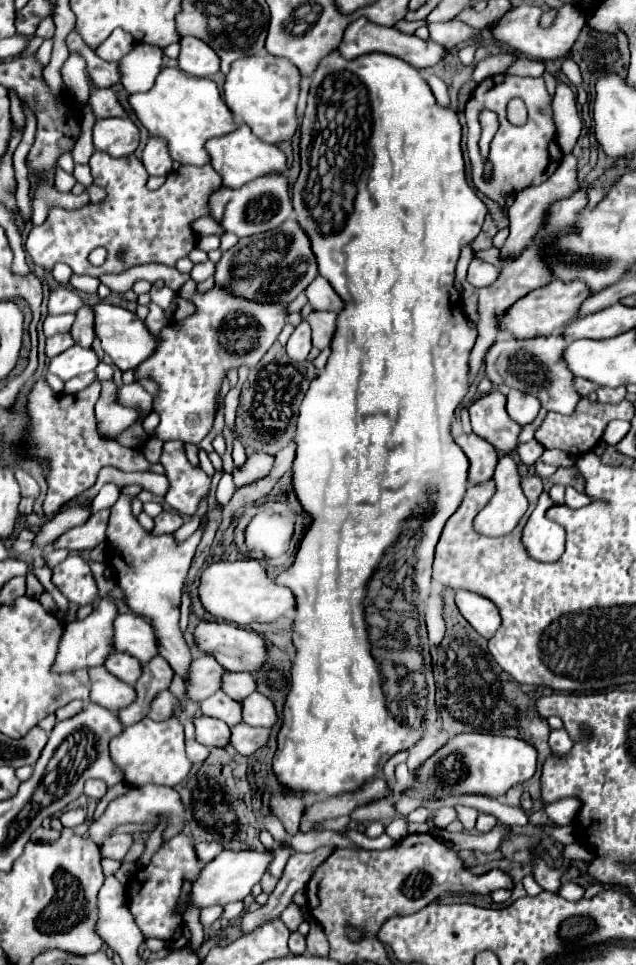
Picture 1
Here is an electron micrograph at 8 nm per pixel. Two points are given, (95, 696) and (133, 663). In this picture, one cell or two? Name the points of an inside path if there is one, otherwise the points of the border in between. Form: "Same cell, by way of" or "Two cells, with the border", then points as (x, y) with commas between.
Two cells, with the border (103, 665), (115, 678), (118, 678), (119, 680), (126, 682), (127, 684), (134, 685)

